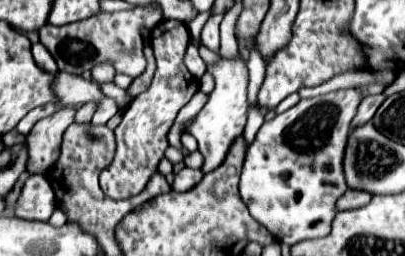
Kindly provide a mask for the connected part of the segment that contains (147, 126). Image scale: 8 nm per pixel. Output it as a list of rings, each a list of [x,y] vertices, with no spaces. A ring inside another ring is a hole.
[[[162,20],[150,32],[150,44],[156,58],[156,72],[148,90],[138,94],[122,114],[122,122],[114,130],[116,134],[116,158],[100,174],[100,188],[112,200],[126,200],[142,192],[142,188],[158,170],[160,160],[168,148],[166,134],[178,114],[178,110],[198,92],[198,80],[184,66],[184,52],[190,42],[190,34],[180,20]]]

